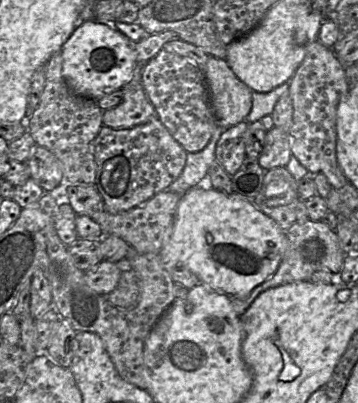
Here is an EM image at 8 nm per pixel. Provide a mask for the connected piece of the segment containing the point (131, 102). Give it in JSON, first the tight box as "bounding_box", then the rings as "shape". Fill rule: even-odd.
{"bounding_box":[103,63,158,129],"shape":[[[136,63],[133,76],[123,89],[123,99],[115,108],[103,111],[103,125],[127,129],[158,118],[142,85],[142,72],[147,63]]]}

